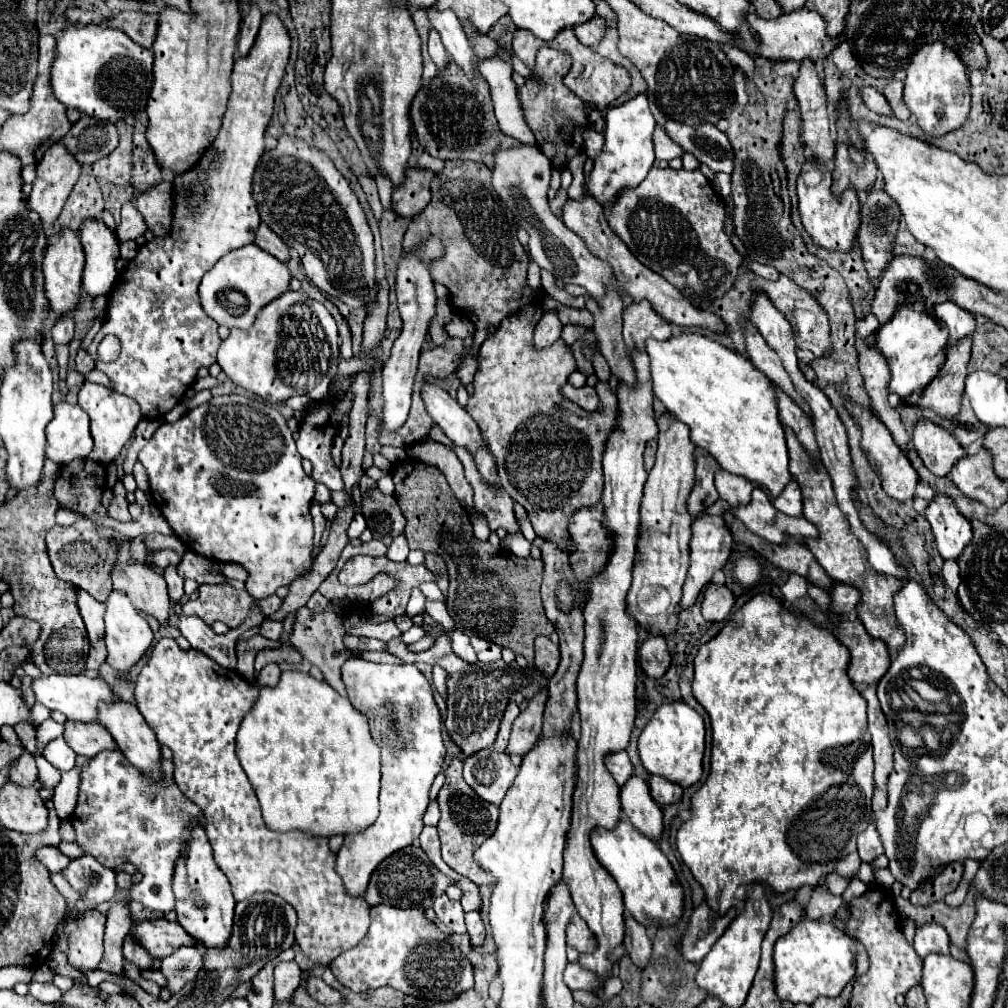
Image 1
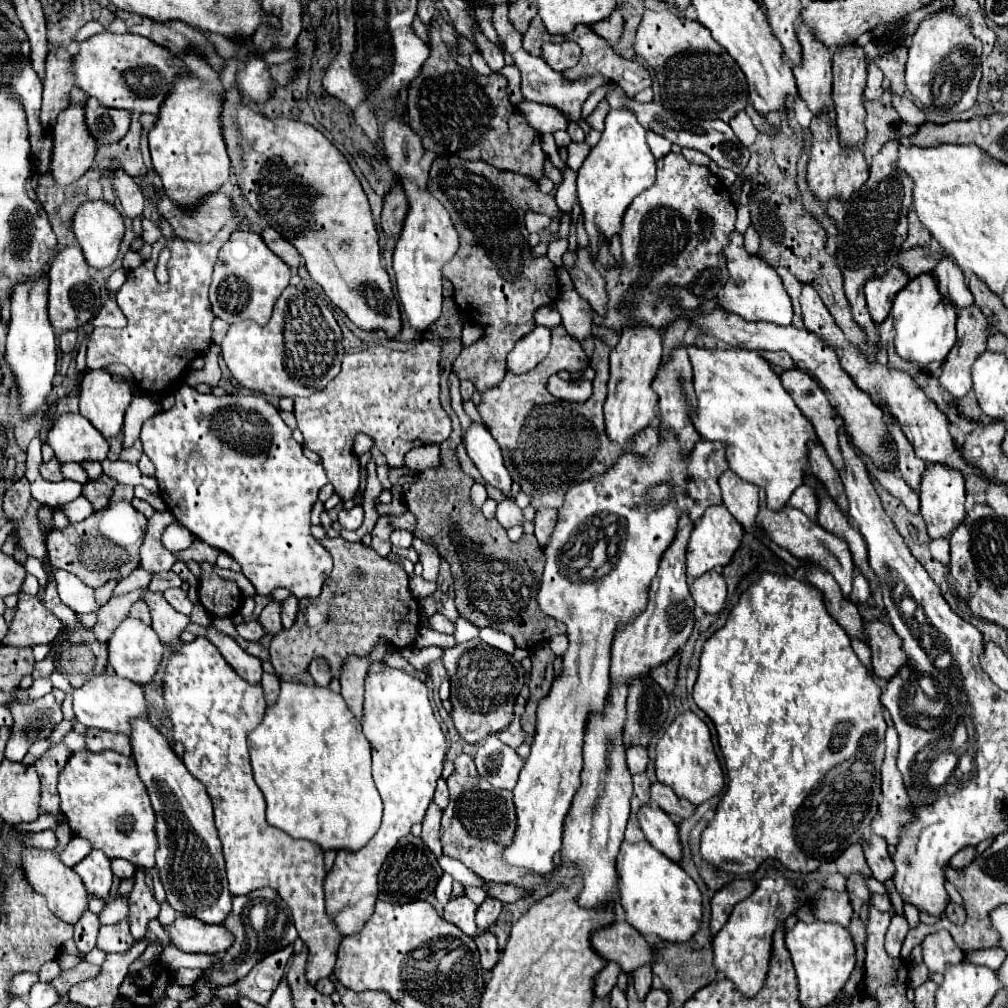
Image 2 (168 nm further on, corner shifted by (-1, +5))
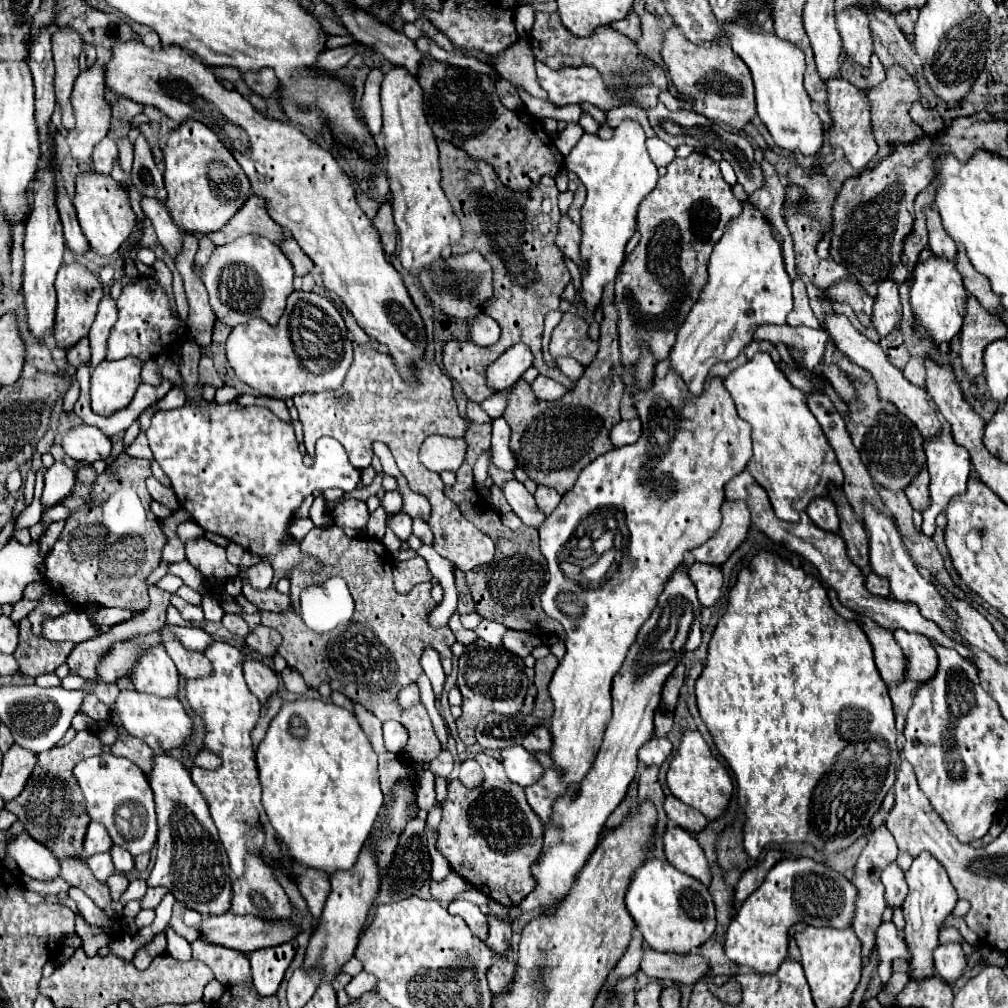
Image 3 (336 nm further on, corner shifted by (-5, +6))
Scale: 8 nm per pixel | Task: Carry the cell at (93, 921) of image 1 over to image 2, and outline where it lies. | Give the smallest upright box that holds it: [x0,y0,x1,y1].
[22,848,88,924]

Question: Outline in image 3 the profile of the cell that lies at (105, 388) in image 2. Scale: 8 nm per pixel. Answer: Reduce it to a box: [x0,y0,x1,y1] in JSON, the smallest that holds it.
[92,357,142,417]

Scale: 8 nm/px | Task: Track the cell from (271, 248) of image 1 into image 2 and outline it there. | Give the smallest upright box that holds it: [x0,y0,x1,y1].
[262,228,302,268]

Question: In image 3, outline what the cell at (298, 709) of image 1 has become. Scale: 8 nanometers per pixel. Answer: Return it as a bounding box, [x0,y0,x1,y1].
[256,699,382,873]

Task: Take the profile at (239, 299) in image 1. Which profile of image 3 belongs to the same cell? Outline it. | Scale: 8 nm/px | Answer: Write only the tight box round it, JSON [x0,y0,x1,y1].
[202,235,292,327]

